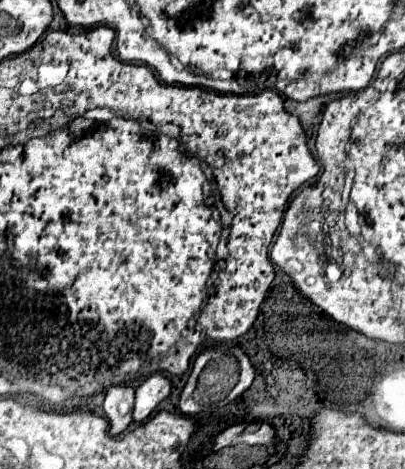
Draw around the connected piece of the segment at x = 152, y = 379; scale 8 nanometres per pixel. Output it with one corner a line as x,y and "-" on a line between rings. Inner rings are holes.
154,373
146,377
138,387
136,387
136,407
134,407
134,421
144,421
160,401
164,401
172,391
172,381
162,375

